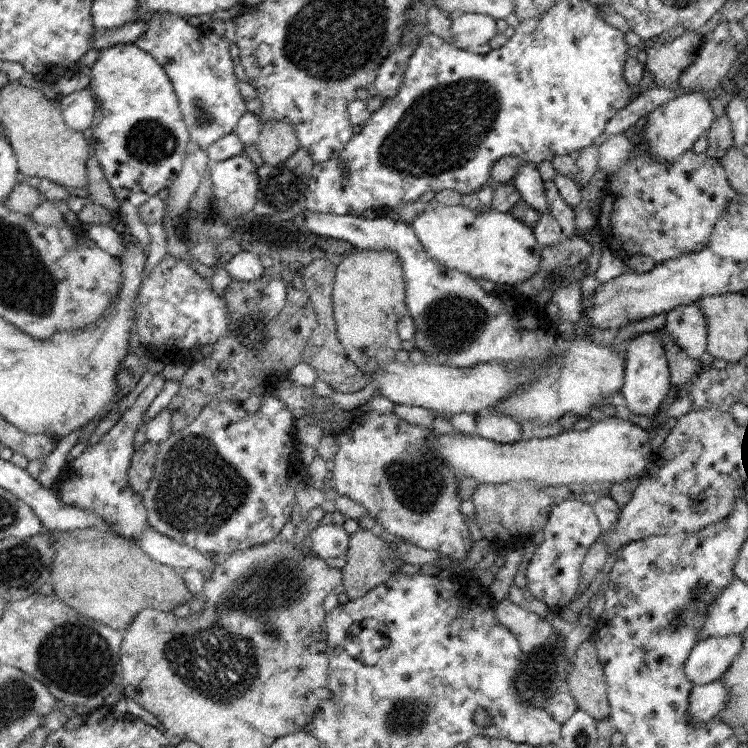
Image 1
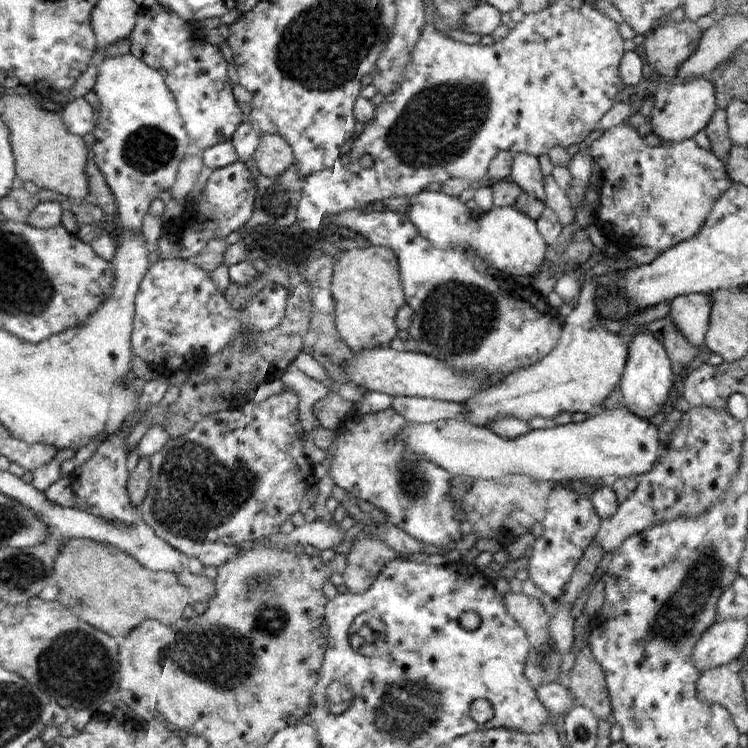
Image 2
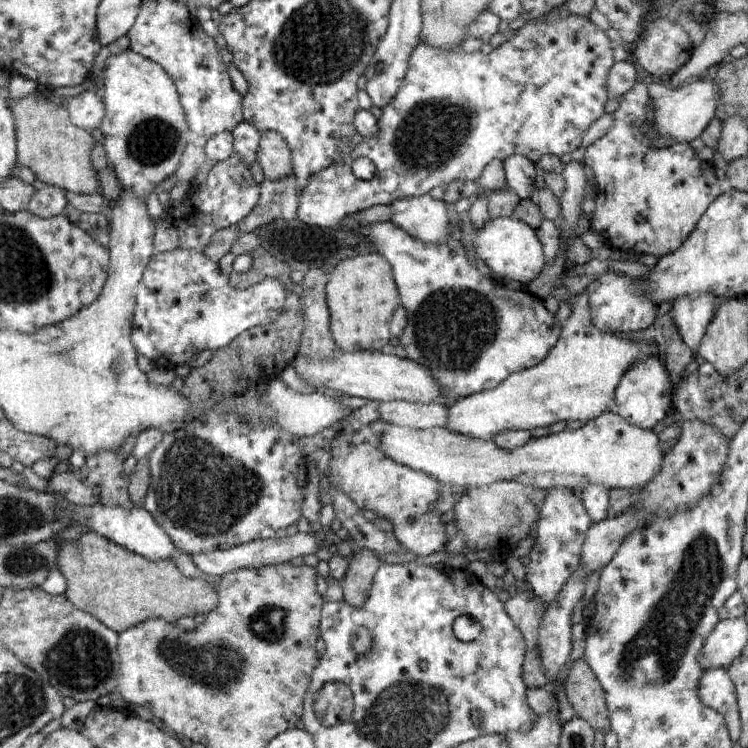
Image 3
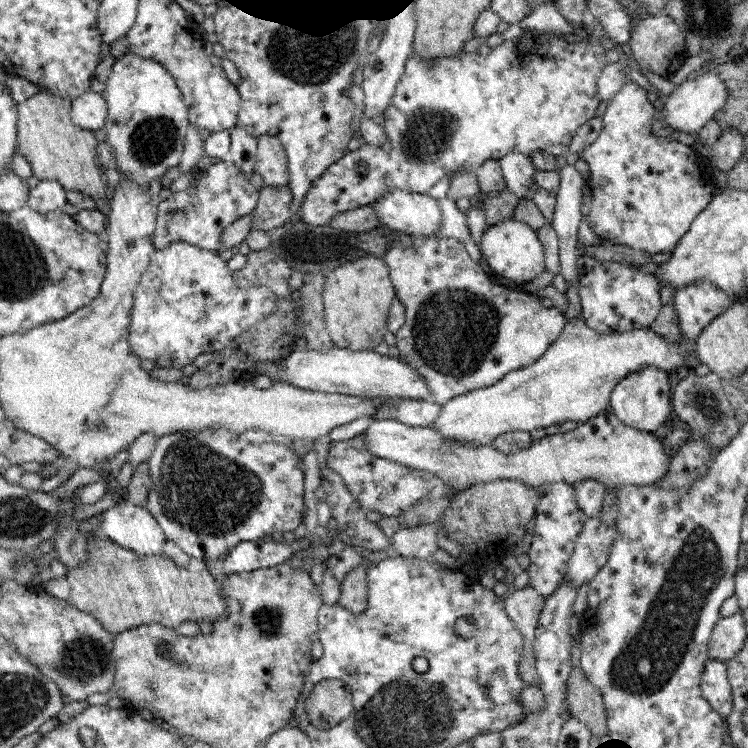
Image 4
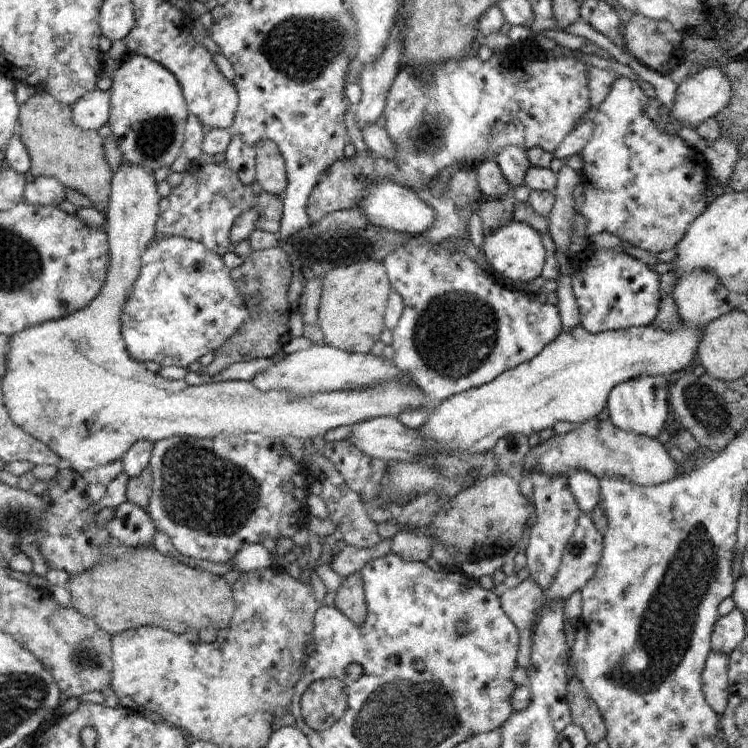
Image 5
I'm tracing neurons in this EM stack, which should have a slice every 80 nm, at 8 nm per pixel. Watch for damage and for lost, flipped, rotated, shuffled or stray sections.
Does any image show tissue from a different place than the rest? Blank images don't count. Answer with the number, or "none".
none

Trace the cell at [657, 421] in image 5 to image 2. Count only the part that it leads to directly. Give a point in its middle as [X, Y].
[649, 378]

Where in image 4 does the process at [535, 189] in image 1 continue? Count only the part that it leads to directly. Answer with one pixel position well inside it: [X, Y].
[519, 172]

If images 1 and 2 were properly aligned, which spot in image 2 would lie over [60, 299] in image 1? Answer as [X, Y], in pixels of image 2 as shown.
[58, 306]

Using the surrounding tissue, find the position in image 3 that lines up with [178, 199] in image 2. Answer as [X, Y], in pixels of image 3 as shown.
[180, 192]

